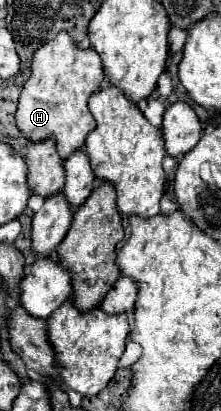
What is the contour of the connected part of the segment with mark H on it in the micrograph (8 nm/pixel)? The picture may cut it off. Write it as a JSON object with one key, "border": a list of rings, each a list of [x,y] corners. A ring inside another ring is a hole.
{"border":[[[57,33],[47,45],[35,51],[31,63],[31,77],[27,79],[17,105],[17,127],[29,143],[53,139],[59,157],[65,161],[69,155],[85,145],[87,135],[95,129],[95,119],[89,111],[89,97],[103,85],[103,67],[93,49],[79,49],[67,33]]]}

